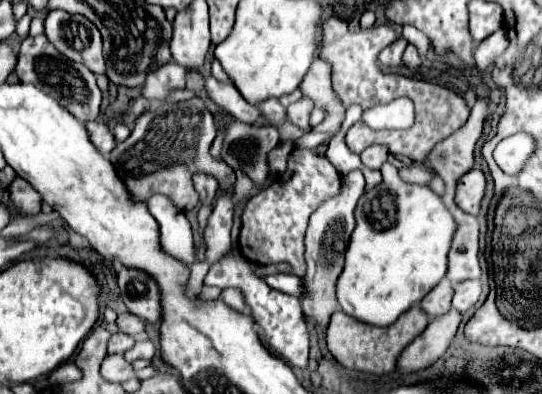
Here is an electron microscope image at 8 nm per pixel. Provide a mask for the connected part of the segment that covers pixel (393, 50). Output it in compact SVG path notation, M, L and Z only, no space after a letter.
M399 37L395 43L391 43L387 49L383 49L383 51L381 51L379 61L381 61L383 65L387 65L387 67L395 67L395 65L399 65L399 63L401 63L401 55L403 55L405 47L407 47L407 39Z

